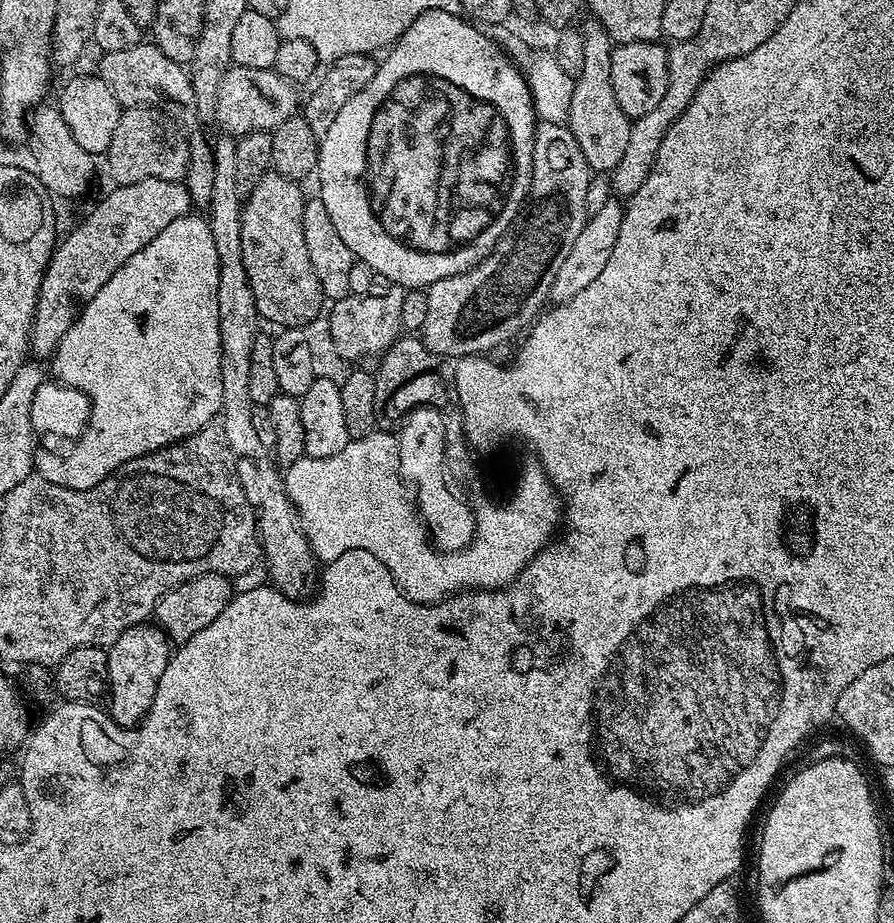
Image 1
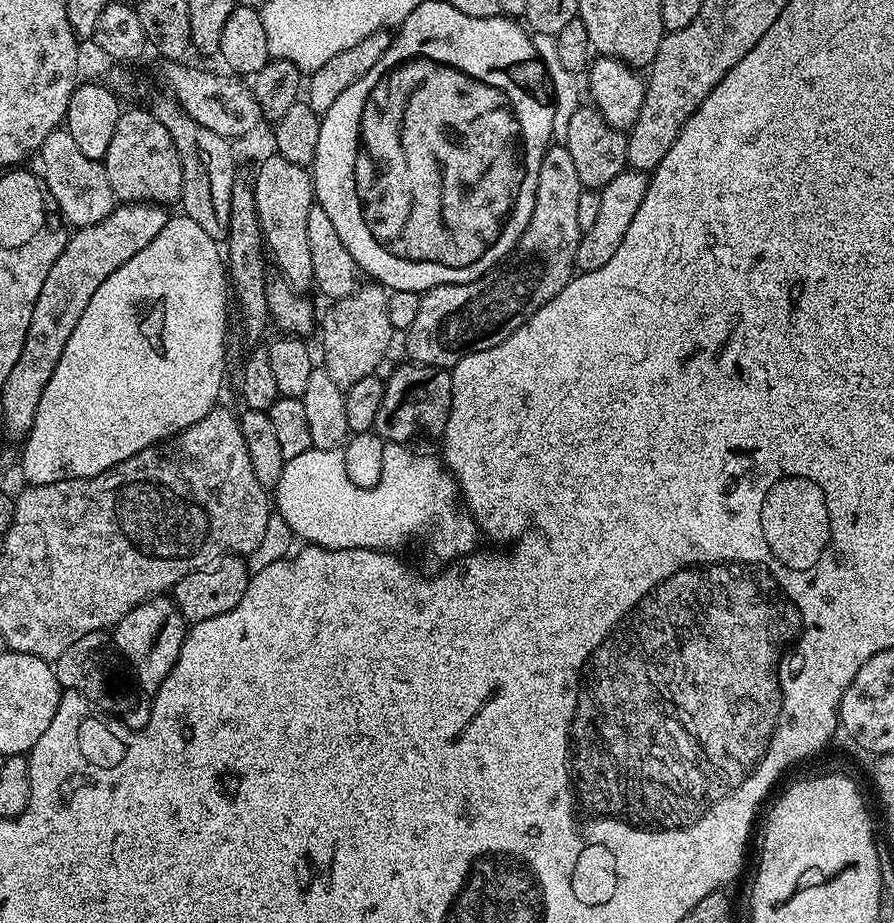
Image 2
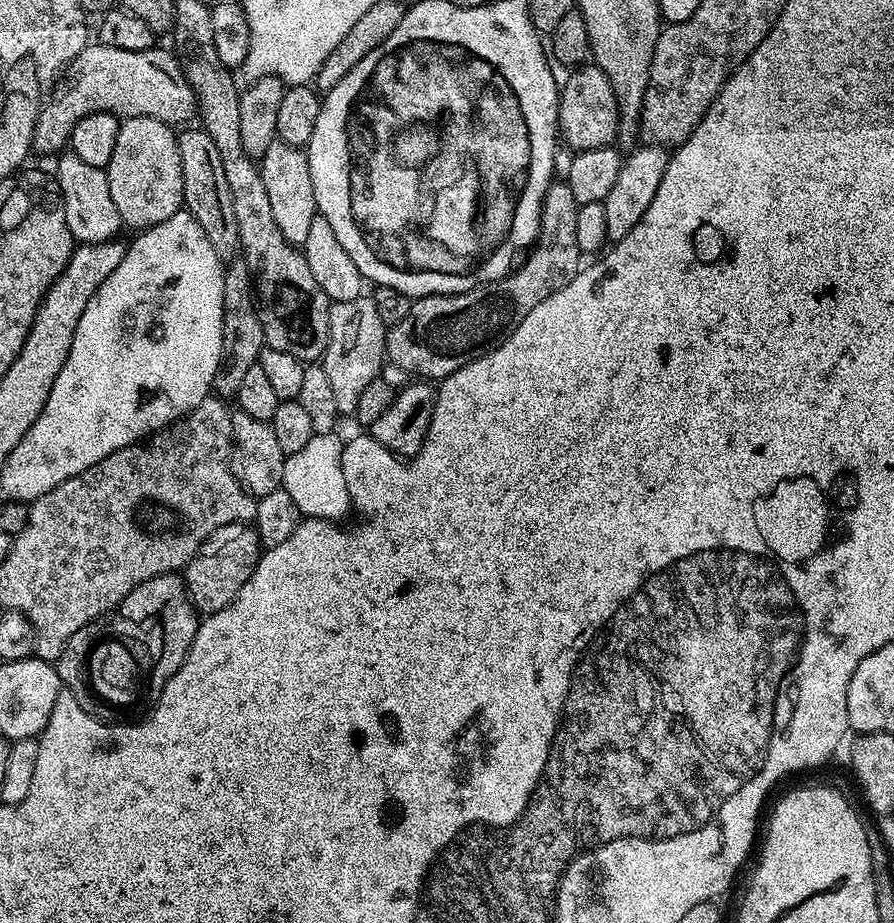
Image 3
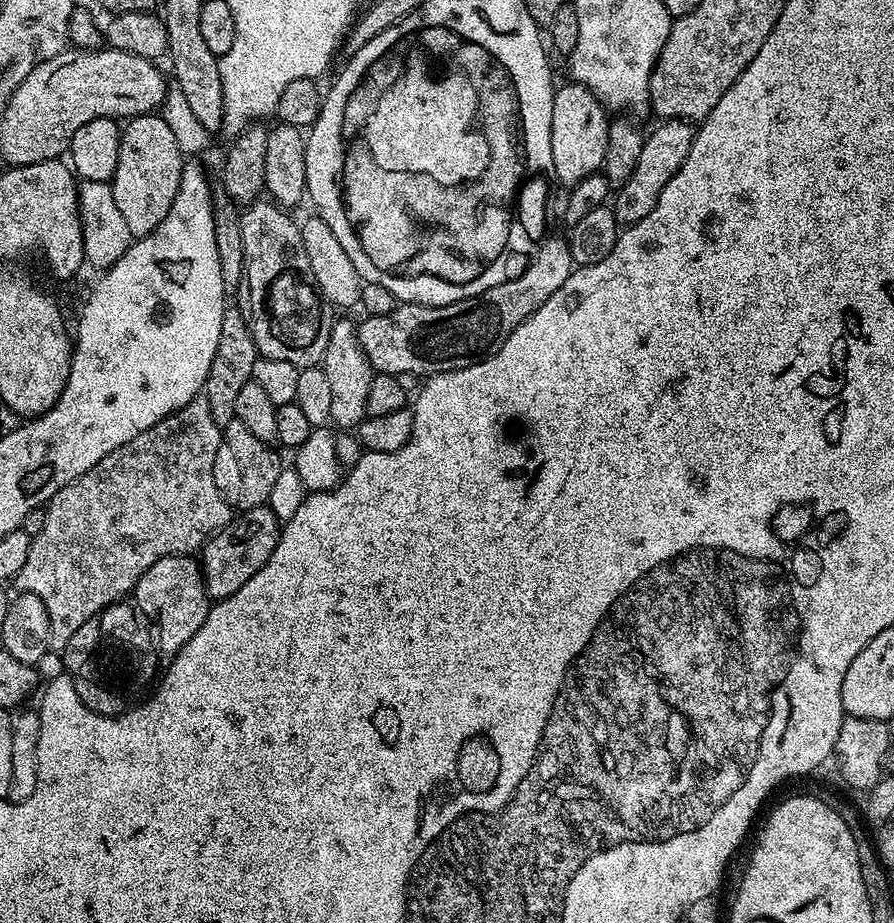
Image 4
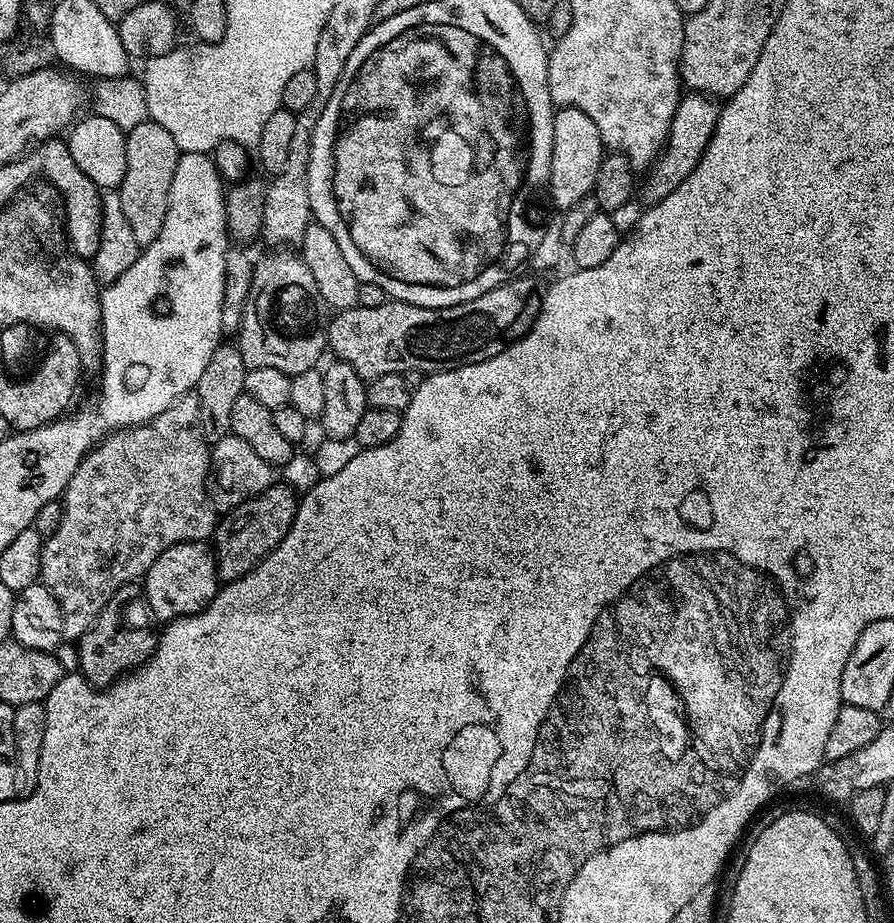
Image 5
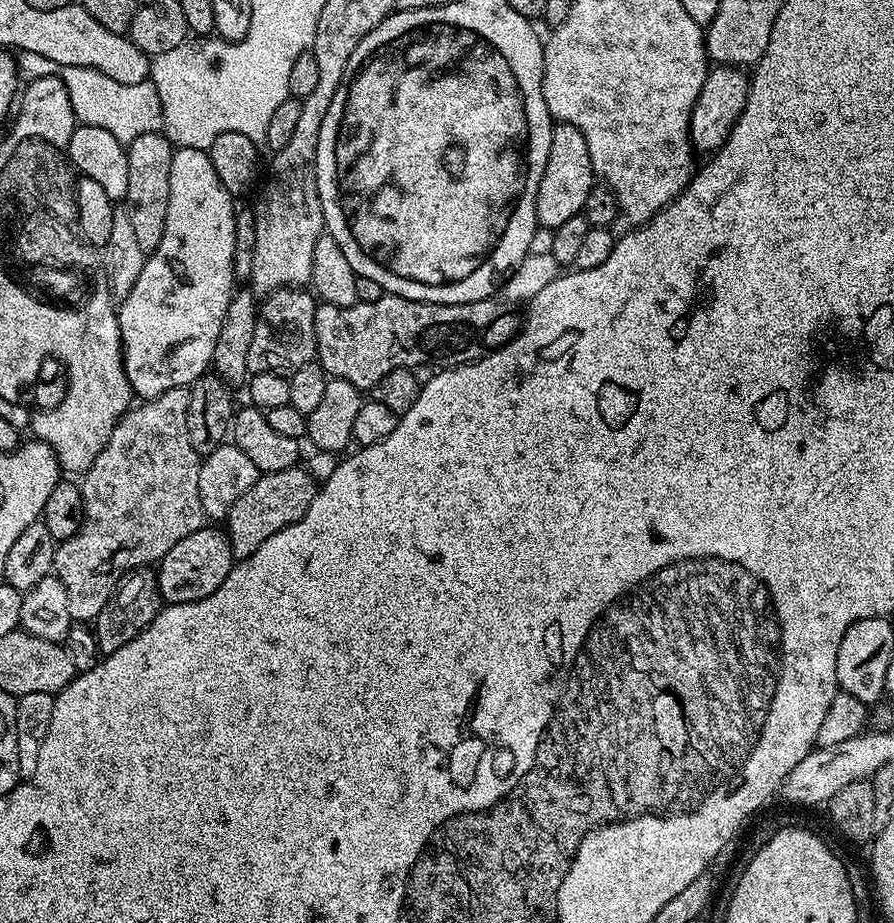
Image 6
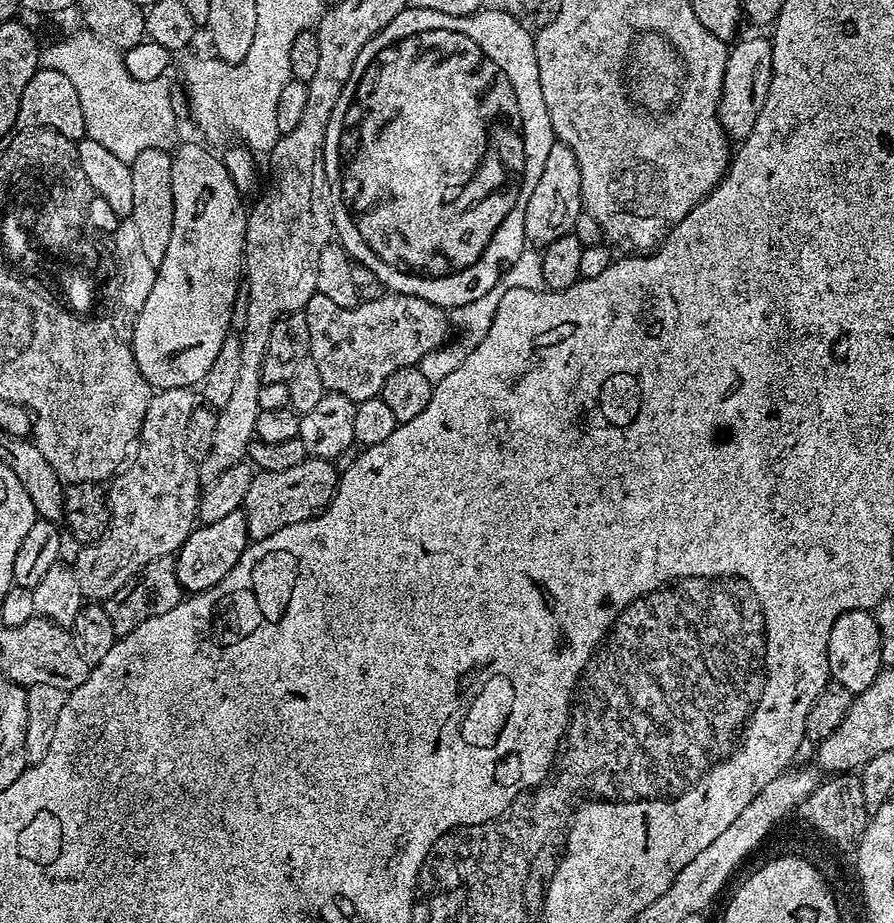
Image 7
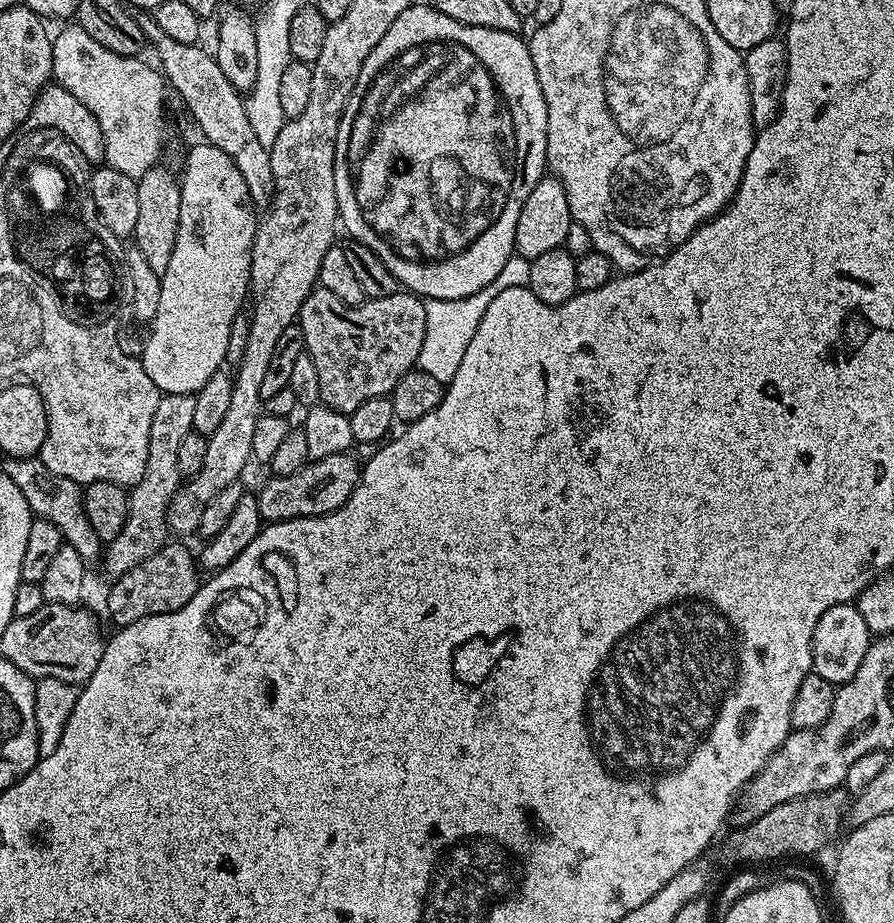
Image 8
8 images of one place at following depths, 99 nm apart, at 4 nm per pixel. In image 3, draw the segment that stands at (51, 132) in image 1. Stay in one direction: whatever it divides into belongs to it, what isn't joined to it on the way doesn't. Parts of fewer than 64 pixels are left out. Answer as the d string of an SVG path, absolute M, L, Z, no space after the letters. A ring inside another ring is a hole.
M70 150L65 151L57 160L60 161L56 164L54 184L58 189L59 199L60 196L64 199L62 207L66 214L66 226L70 230L73 241L81 245L101 244L107 240L117 239L121 235L119 232L122 231L122 225L118 206L114 206L114 198L110 198L107 171L98 166L89 166ZM58 187L60 187L60 192Z

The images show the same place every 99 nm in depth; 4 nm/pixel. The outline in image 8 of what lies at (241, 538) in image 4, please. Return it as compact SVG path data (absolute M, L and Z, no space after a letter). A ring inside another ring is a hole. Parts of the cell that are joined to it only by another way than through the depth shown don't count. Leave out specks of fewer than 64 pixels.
M339 452L330 454L330 458L312 460L294 474L268 478L256 496L261 521L279 524L282 520L296 520L300 516L325 516L337 512L356 488L361 467L361 461L356 461L352 454Z

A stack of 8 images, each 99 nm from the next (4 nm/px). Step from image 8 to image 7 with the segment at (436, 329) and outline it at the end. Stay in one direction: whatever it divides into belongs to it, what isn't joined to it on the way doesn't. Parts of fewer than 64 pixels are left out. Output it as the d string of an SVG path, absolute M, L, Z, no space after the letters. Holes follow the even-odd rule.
M525 247L524 252L518 254L518 262L514 262L514 266L507 268L500 276L499 282L490 290L486 290L486 294L482 294L482 298L474 298L474 302L470 302L466 306L451 309L451 323L454 325L455 331L457 328L460 333L457 336L455 333L443 346L434 352L427 352L420 359L418 366L422 370L422 374L426 374L426 378L430 378L430 382L434 386L442 378L447 378L456 367L462 366L466 354L470 354L470 350L474 350L474 346L478 346L478 342L482 342L482 338L486 338L486 330L490 330L490 322L494 322L498 302L502 302L502 294L506 294L506 290L541 290L543 288L540 252L535 247Z

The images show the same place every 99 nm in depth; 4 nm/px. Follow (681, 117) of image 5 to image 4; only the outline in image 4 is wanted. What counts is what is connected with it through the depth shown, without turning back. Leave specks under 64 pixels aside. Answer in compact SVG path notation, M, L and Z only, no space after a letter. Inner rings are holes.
M664 120L652 133L649 131L645 135L642 155L638 157L638 162L634 166L634 174L630 174L625 184L619 185L617 192L620 193L617 194L616 201L614 196L610 204L621 225L627 226L638 222L646 218L650 210L654 210L658 194L662 194L662 186L666 186L666 182L670 182L674 174L678 174L682 162L686 162L686 154L690 154L693 135L693 125L686 120Z

